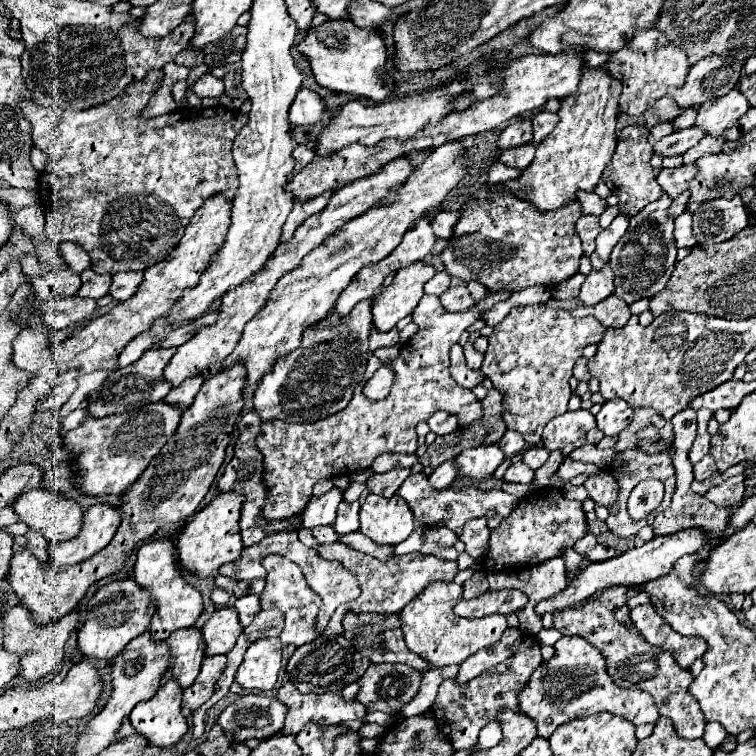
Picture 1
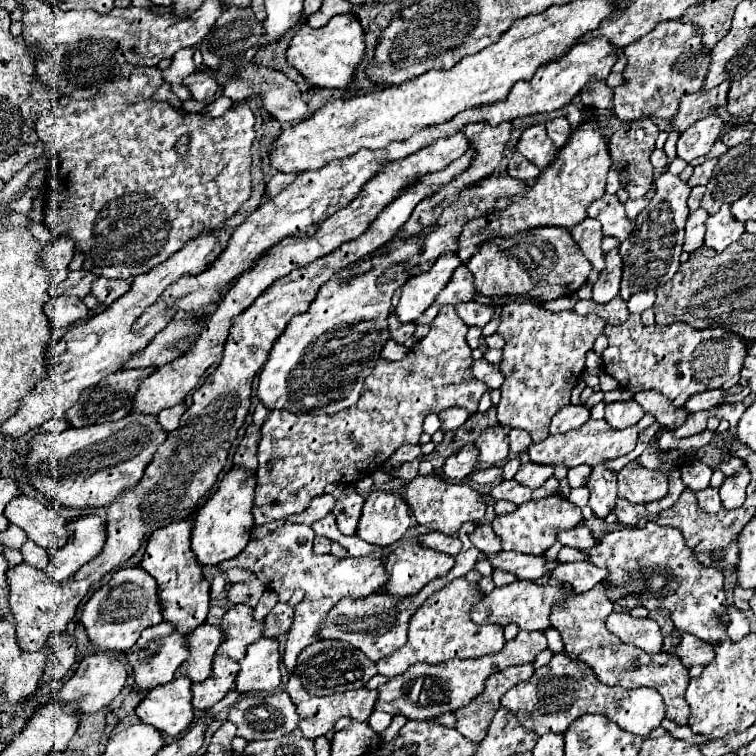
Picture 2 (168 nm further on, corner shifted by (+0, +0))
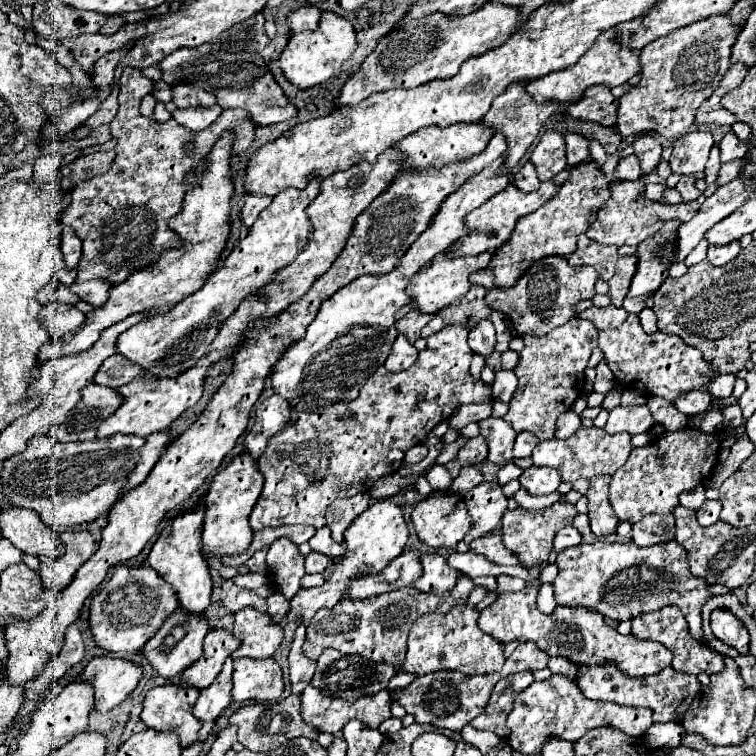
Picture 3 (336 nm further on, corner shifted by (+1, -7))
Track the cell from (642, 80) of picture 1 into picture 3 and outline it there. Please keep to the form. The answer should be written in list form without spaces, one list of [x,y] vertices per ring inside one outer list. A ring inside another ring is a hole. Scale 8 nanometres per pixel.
[[[727,14],[721,16],[711,16],[699,22],[693,22],[689,26],[677,28],[675,32],[647,44],[641,50],[641,82],[639,86],[631,88],[627,94],[619,98],[619,118],[617,118],[617,130],[621,132],[623,138],[633,138],[637,134],[649,134],[657,132],[665,140],[675,140],[683,136],[693,124],[695,124],[695,112],[699,110],[701,102],[705,102],[715,88],[719,86],[723,74],[729,70],[729,60],[731,60],[731,48],[739,36],[743,26],[733,24]]]

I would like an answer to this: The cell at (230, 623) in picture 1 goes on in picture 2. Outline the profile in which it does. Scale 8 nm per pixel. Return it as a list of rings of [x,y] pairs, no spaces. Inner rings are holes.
[[[246,605],[230,607],[220,623],[224,631],[224,641],[216,655],[228,655],[232,661],[240,661],[254,641],[262,637],[262,623],[252,619],[252,609]]]

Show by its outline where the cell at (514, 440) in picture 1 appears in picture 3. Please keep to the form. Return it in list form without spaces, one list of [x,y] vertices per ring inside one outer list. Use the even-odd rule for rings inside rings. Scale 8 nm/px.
[[[521,432],[521,434],[517,434],[513,456],[515,456],[515,458],[529,458],[531,452],[533,452],[533,448],[537,446],[537,442],[539,442],[539,440],[537,440],[535,434],[531,434],[531,432]]]

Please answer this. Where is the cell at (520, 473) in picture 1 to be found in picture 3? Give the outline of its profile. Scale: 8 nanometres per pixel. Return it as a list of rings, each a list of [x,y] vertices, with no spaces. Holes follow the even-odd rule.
[[[531,466],[521,474],[519,482],[531,496],[543,496],[543,494],[555,492],[561,484],[561,478],[559,478],[559,472],[551,468]]]

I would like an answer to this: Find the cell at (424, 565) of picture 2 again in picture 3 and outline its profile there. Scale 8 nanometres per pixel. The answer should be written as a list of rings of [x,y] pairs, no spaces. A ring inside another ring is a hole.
[[[423,554],[423,576],[419,578],[419,582],[415,582],[415,588],[423,592],[443,594],[455,588],[459,576],[461,572],[451,568],[441,554]]]

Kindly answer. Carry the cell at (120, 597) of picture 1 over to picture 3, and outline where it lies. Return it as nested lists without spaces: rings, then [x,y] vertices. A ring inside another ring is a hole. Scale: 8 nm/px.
[[[117,566],[111,580],[91,600],[91,632],[103,650],[109,652],[137,652],[143,644],[155,636],[165,618],[179,606],[173,586],[159,578],[149,566]]]

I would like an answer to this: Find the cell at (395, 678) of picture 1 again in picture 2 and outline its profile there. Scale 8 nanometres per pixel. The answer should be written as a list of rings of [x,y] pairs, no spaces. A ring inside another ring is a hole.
[[[520,631],[514,639],[504,643],[502,651],[494,655],[484,655],[480,659],[450,659],[442,665],[416,663],[414,667],[408,667],[408,671],[390,677],[384,685],[378,687],[374,711],[384,711],[390,715],[400,713],[408,719],[428,719],[440,713],[450,713],[456,707],[468,705],[472,697],[480,695],[488,675],[510,665],[530,663],[542,649],[546,649],[546,637],[542,631]]]

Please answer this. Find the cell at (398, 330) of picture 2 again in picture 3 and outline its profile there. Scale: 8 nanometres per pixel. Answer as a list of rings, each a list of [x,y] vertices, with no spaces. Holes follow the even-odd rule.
[[[413,306],[407,316],[403,316],[401,320],[397,320],[397,330],[403,332],[403,334],[407,334],[407,338],[411,342],[415,342],[421,336],[421,328],[425,324],[429,324],[431,320],[433,320],[433,314],[423,314],[423,312],[419,312],[417,306]]]

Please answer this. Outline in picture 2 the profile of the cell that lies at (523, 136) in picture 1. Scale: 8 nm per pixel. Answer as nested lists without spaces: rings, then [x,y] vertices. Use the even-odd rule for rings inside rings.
[[[530,125],[522,131],[520,141],[516,143],[516,151],[522,153],[528,161],[532,161],[536,167],[546,167],[554,157],[556,157],[556,147],[546,135],[546,127],[540,125]]]

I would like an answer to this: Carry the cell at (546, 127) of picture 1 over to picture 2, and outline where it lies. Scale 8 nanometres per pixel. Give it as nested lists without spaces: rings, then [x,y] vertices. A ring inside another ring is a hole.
[[[556,117],[556,119],[546,121],[546,131],[548,131],[548,137],[552,139],[552,143],[556,147],[562,147],[570,135],[570,125],[564,117]]]

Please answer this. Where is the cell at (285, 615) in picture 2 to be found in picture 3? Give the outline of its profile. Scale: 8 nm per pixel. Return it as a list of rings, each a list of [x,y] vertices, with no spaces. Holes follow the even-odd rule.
[[[379,500],[373,506],[369,506],[345,530],[347,552],[345,552],[343,558],[339,558],[335,562],[335,568],[333,568],[331,576],[325,580],[325,584],[319,586],[319,588],[311,588],[311,590],[299,590],[299,594],[293,596],[291,614],[287,614],[287,622],[291,622],[297,616],[301,616],[305,622],[309,622],[309,618],[319,608],[323,608],[323,606],[331,608],[331,606],[339,604],[343,600],[353,576],[357,578],[357,576],[381,572],[391,560],[395,560],[405,550],[407,540],[409,540],[409,530],[407,530],[403,512],[401,512],[401,508],[397,504],[393,504],[389,500]]]

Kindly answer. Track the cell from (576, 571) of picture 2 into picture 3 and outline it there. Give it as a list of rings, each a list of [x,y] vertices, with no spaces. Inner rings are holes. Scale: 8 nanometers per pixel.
[[[541,584],[539,588],[539,596],[537,596],[537,608],[543,612],[543,614],[553,614],[555,606],[555,598],[553,598],[553,586],[551,584]]]

